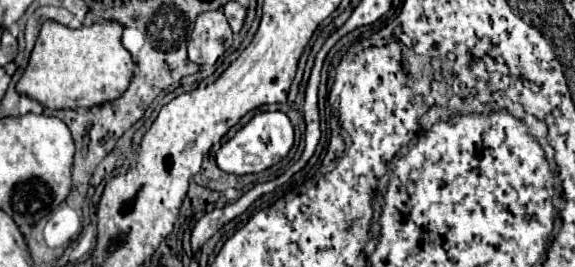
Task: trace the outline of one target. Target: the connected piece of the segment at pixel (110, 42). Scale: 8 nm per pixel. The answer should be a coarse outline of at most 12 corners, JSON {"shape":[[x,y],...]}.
{"shape":[[44,22],[16,88],[48,110],[106,104],[134,60],[122,24]]}

